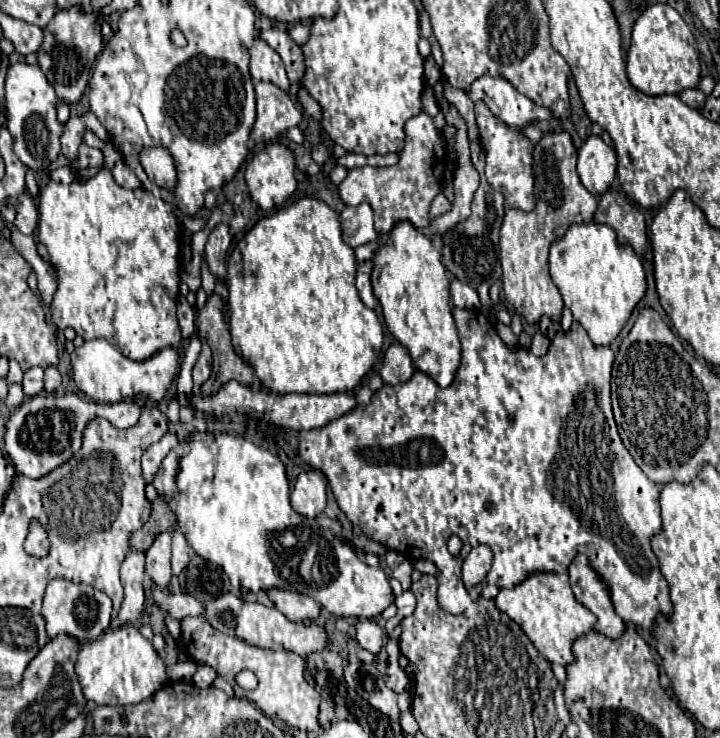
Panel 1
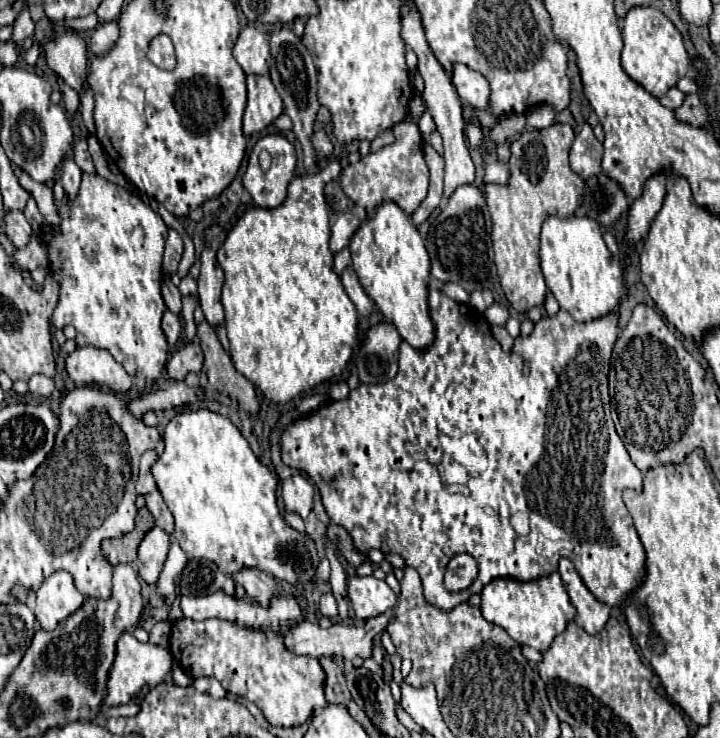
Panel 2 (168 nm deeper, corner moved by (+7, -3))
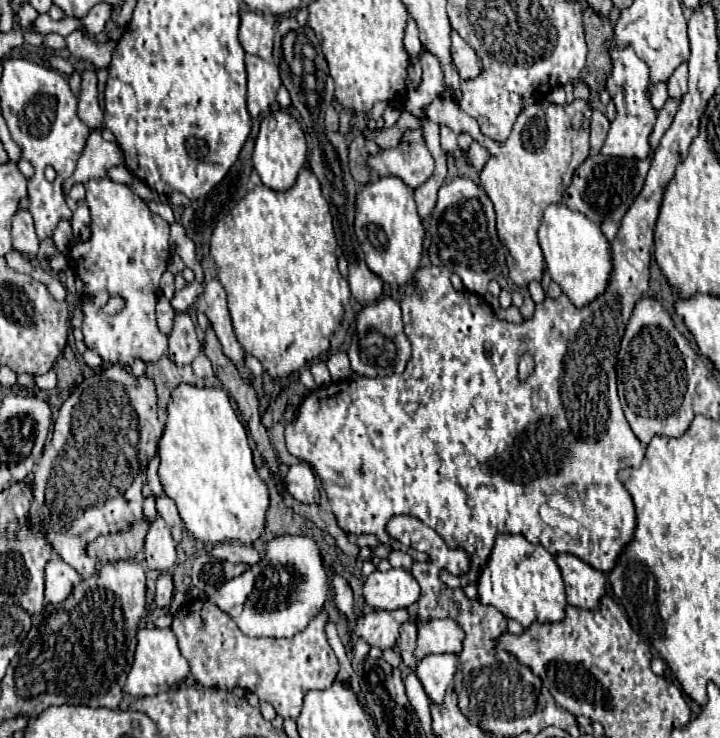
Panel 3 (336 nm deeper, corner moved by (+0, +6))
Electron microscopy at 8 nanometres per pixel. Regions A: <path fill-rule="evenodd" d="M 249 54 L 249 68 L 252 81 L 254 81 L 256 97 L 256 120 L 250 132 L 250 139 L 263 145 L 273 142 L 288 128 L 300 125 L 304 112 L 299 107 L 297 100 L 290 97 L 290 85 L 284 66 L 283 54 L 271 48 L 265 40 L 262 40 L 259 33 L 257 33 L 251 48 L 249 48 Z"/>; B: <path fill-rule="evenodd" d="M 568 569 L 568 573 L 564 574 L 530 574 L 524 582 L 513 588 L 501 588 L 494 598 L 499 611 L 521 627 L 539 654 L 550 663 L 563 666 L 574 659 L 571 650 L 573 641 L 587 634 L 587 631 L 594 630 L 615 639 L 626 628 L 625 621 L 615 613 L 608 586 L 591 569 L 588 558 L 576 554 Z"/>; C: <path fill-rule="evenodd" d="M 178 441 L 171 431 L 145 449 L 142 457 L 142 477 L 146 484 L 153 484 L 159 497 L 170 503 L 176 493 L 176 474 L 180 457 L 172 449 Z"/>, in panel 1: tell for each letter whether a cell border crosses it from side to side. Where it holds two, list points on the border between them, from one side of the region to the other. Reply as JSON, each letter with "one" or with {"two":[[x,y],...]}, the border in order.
{"A":{"two":[[254,82],[257,80],[271,81],[288,92]]},"B":{"two":[[568,573],[568,584],[572,594],[594,615],[595,621],[592,625],[594,629]]},"C":{"two":[[172,451],[162,460],[152,482]]}}

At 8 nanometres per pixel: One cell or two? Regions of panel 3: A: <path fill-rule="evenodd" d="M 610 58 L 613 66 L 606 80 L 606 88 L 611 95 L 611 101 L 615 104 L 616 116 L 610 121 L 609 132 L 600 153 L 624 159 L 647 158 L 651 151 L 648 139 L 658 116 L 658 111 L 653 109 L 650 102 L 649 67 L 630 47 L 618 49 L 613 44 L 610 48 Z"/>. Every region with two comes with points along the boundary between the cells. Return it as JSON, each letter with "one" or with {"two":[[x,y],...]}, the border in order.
{"A":"one"}

